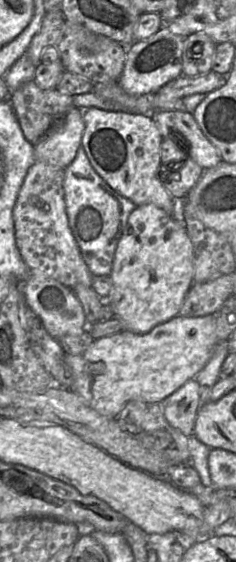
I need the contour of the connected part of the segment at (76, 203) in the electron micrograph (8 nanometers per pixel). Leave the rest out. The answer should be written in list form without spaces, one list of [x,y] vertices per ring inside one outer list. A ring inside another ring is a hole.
[[[80,145],[73,162],[64,170],[64,199],[69,226],[92,276],[109,276],[118,241],[129,215],[137,207],[116,192],[92,167]]]

